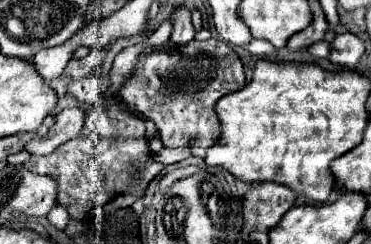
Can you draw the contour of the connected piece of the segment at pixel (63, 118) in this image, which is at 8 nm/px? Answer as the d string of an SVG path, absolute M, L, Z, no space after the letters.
M72 107L72 109L64 109L56 115L56 123L50 127L48 135L42 139L32 139L26 145L26 151L34 153L34 155L48 155L52 153L58 145L66 143L68 139L76 137L84 125L86 119L86 111L82 111L82 107Z

